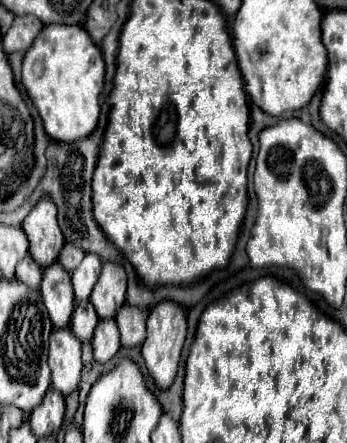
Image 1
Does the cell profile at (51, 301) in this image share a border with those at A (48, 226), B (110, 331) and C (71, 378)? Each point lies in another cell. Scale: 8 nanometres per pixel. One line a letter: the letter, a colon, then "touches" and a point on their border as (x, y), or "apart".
A: touches (50, 264)
B: apart
C: touches (61, 328)

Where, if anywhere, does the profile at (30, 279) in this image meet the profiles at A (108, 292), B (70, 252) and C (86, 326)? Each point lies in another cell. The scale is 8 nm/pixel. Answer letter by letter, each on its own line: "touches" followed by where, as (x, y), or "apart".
A: apart
B: apart
C: apart

